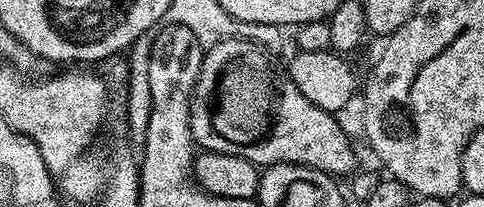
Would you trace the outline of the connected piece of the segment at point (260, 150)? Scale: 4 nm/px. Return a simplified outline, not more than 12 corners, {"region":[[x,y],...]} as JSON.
{"region":[[257,41],[207,46],[192,140],[351,174],[342,126]]}

